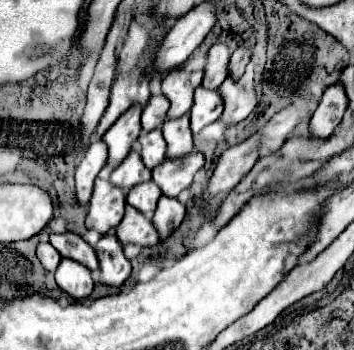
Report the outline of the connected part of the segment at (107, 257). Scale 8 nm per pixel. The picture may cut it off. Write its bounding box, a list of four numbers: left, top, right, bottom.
[96,233,132,287]

